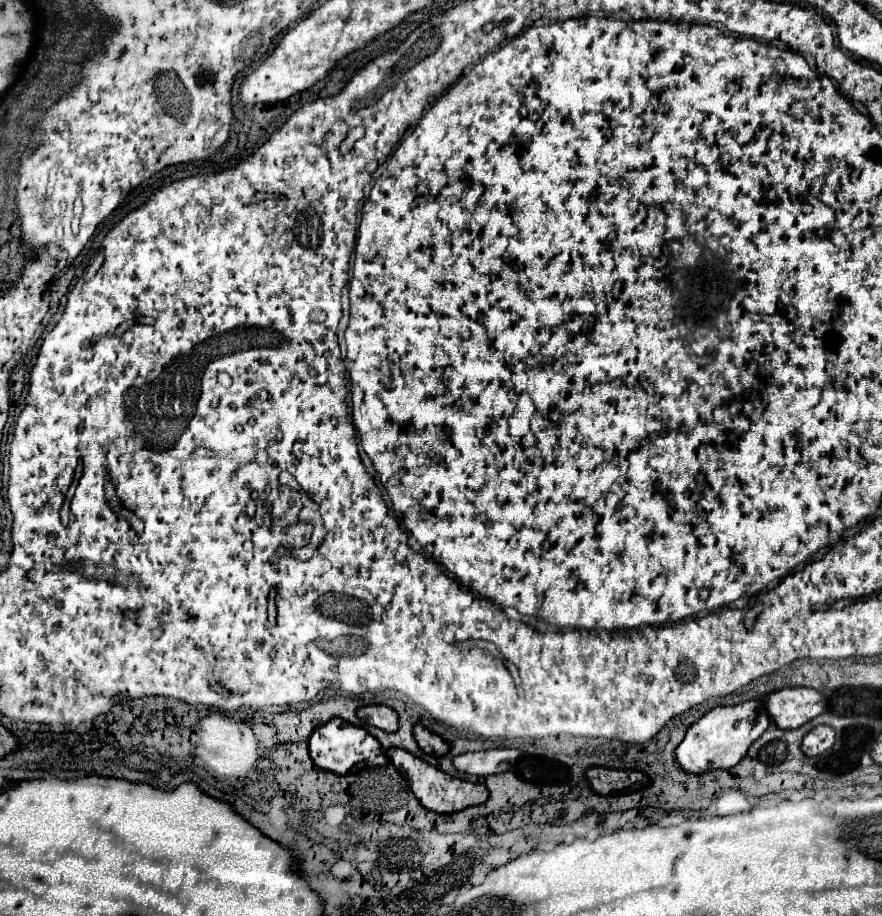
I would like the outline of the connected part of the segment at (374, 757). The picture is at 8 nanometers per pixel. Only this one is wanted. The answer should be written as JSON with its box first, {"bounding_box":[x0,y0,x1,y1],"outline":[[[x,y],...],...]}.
{"bounding_box":[310,717,388,775],"outline":[[[340,717],[330,719],[328,723],[320,725],[312,737],[310,737],[310,757],[312,761],[322,767],[324,771],[332,771],[336,775],[346,775],[356,763],[366,763],[366,765],[384,765],[388,761],[388,755],[384,755],[382,745],[378,743],[376,737],[372,737],[366,729],[356,727]]]}

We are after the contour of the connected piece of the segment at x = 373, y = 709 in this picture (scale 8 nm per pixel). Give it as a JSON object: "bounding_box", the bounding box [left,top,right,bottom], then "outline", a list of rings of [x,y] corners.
{"bounding_box":[358,705,398,731],"outline":[[[368,705],[358,711],[358,717],[382,731],[398,731],[398,713],[386,705]]]}

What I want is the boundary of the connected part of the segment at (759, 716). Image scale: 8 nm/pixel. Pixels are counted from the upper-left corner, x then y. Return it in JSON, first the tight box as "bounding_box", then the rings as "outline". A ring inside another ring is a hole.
{"bounding_box":[676,701,772,773],"outline":[[[746,701],[732,707],[716,707],[698,719],[690,731],[686,733],[684,741],[676,749],[676,759],[682,769],[688,773],[704,773],[710,769],[730,769],[742,757],[746,757],[750,745],[772,725],[768,711],[764,709],[762,701]]]}

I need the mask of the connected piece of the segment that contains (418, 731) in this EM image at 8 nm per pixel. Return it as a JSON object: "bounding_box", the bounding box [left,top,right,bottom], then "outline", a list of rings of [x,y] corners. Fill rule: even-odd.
{"bounding_box":[414,725,450,757],"outline":[[[416,725],[414,727],[414,739],[416,743],[420,745],[420,749],[428,755],[434,755],[434,757],[444,757],[448,751],[450,751],[450,745],[440,737],[440,735],[434,735],[430,733],[426,727],[422,725]]]}

